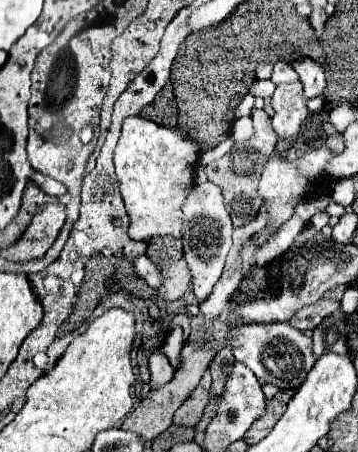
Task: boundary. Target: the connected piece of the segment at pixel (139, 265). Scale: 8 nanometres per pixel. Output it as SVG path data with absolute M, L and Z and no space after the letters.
M137 256L137 258L135 258L135 272L137 272L151 288L159 288L161 282L163 282L161 270L159 270L147 256Z

